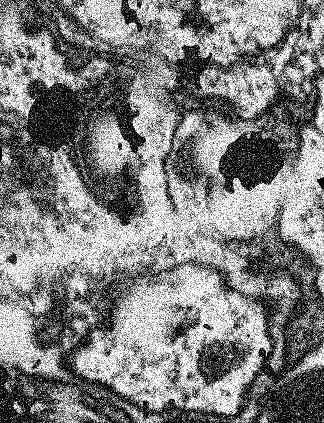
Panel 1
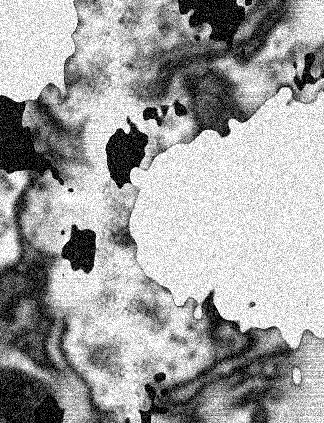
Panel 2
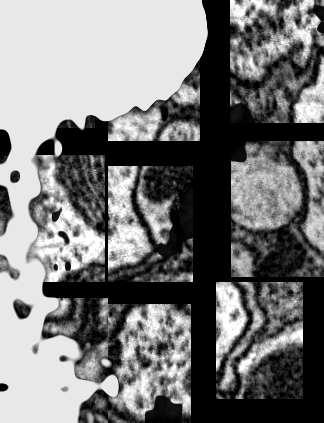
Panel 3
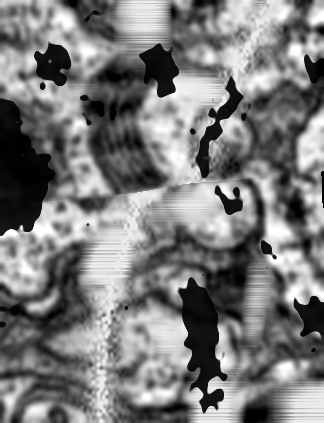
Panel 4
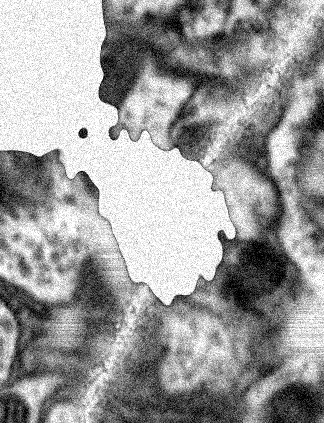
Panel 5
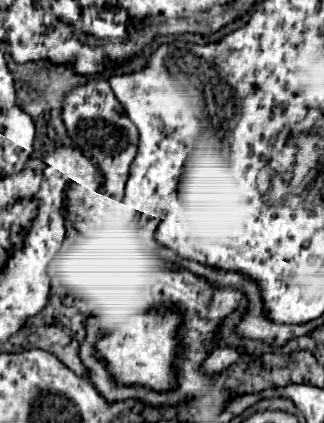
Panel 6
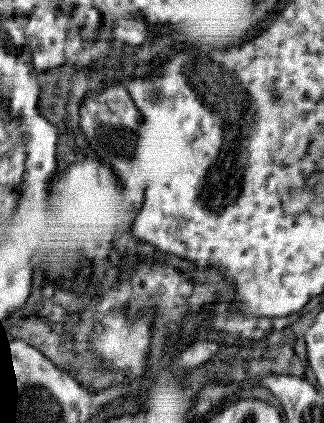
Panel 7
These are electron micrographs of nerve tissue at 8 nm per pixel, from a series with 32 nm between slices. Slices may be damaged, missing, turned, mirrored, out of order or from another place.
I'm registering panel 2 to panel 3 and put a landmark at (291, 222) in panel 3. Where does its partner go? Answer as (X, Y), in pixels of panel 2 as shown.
(34, 245)

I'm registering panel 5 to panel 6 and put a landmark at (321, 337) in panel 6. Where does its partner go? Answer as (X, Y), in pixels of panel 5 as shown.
(26, 321)

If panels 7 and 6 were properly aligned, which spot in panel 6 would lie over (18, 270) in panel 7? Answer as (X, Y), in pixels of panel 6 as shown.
(38, 278)

